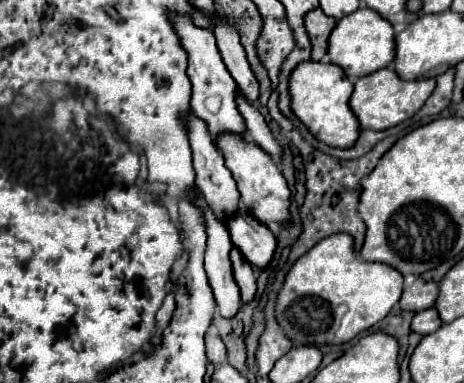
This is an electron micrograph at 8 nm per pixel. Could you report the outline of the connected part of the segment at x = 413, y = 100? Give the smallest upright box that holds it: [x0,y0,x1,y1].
[350,68,436,130]

